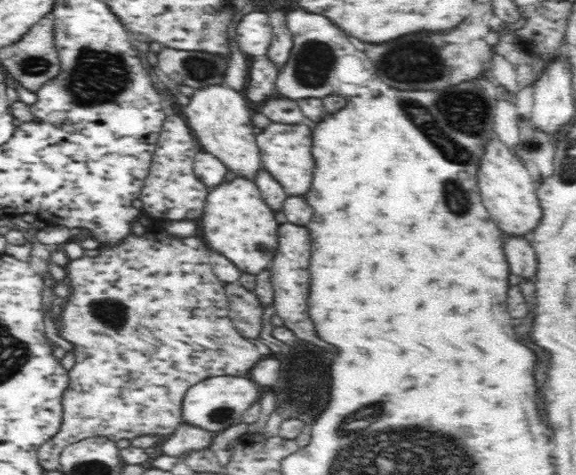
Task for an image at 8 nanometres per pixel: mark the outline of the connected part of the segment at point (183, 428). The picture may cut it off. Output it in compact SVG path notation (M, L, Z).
M182 422L179 428L173 431L173 436L169 436L161 444L163 454L183 458L185 453L209 449L213 437L214 434L204 428Z

